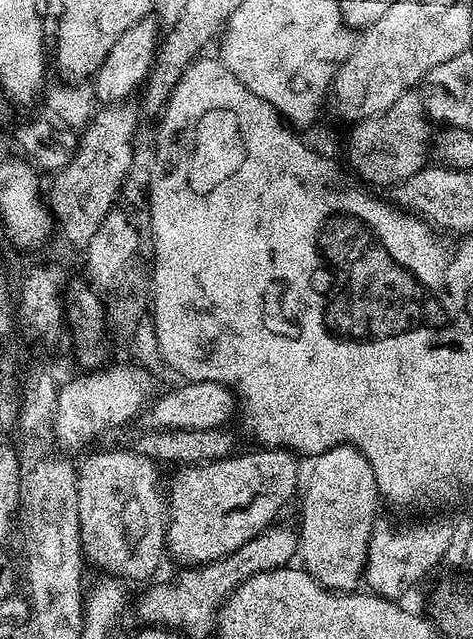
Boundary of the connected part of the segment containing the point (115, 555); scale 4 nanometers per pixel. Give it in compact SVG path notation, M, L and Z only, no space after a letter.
M111 447L103 453L86 457L77 466L78 534L82 537L82 556L103 574L130 581L149 582L162 565L166 550L168 501L164 496L164 481L158 478L159 466L129 447Z

